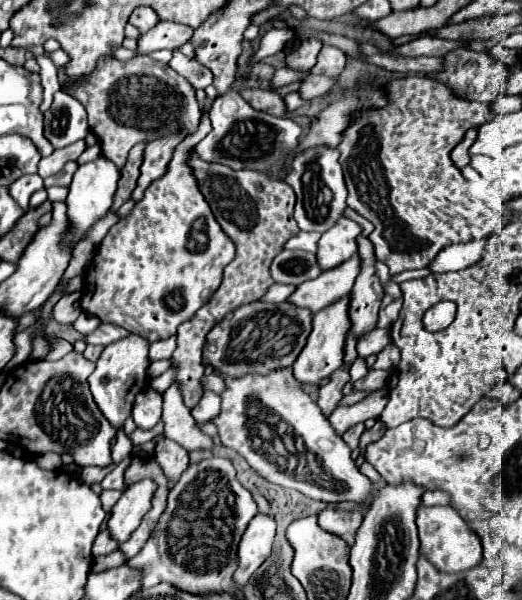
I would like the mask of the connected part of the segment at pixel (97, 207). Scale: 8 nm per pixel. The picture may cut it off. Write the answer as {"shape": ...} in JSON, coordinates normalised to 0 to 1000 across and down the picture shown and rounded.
{"shape":[[[190,260],[186,267],[178,270],[167,270],[167,273],[155,273],[148,280],[148,287],[140,290],[140,303],[132,310],[132,327],[125,333],[128,340],[128,360],[136,367],[136,383],[132,390],[125,393],[125,407],[148,407],[163,387],[193,363],[201,360],[201,353],[213,347],[216,340],[216,323],[224,317],[224,300],[228,300],[228,280],[205,267],[201,260]]]}

